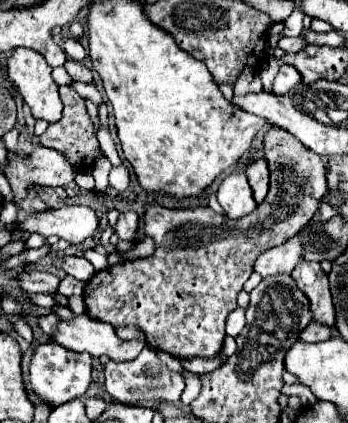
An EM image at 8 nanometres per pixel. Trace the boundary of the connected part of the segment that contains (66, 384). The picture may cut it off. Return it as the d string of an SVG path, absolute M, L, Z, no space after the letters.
M55 343L35 347L29 363L29 389L39 395L47 405L59 407L71 399L81 397L91 383L91 355L75 353Z

